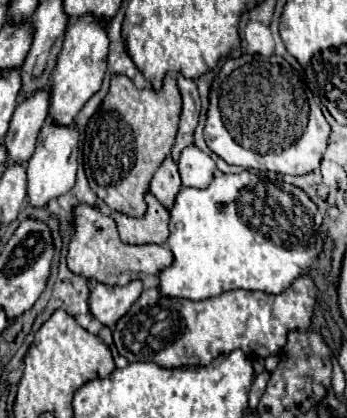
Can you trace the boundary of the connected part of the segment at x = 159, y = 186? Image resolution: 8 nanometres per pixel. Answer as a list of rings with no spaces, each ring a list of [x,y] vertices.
[[[168,156],[162,166],[156,170],[152,182],[150,182],[150,192],[158,198],[158,202],[164,208],[172,208],[174,198],[180,190],[182,182],[180,182],[180,174],[176,168],[176,162],[172,160],[172,156]]]

